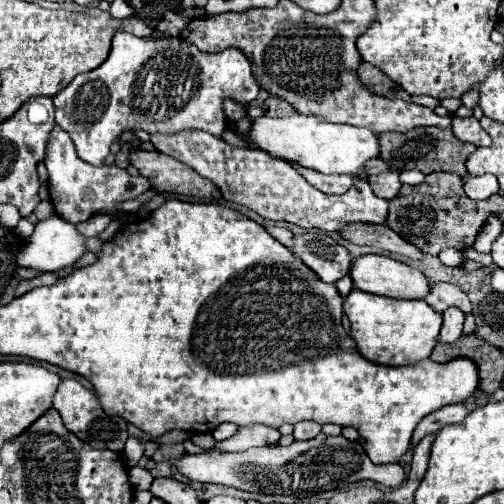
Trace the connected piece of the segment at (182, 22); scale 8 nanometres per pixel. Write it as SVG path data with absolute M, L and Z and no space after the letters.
M167 12L159 22L151 22L151 26L155 28L155 30L161 30L161 32L169 32L169 36L179 36L181 34L181 30L187 26L187 18L183 18L183 16L177 16L175 12Z

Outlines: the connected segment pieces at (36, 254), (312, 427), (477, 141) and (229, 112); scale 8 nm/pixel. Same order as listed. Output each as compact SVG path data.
M53 216L35 224L35 232L25 240L23 250L17 254L17 264L23 268L37 270L37 272L57 272L61 268L73 266L75 260L81 258L81 254L85 254L83 242L85 238L77 232L77 228L71 222L59 216Z
M297 422L293 436L297 440L307 440L307 438L315 438L319 432L321 432L321 424L317 422Z
M453 116L451 120L451 130L453 134L463 140L463 142L471 142L475 146L489 146L491 144L491 138L489 134L481 128L479 120L469 116L469 118L459 118L459 116Z
M225 100L223 107L227 119L232 122L237 122L246 115L246 112L242 109L241 105L232 100Z

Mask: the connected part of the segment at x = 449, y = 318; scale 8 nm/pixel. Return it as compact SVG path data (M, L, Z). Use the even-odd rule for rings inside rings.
M449 308L443 312L443 328L439 334L439 342L441 344L453 344L455 340L459 340L461 332L463 332L463 312L457 308Z

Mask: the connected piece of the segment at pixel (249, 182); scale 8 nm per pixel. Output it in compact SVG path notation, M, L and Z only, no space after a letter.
M187 130L177 134L151 134L151 144L175 160L187 164L203 178L209 178L229 202L241 204L259 216L275 222L291 222L307 230L327 230L339 232L345 224L385 224L387 220L387 200L373 194L371 186L355 178L349 192L341 196L329 196L311 186L289 162L275 160L269 154L255 148L237 148L221 138L215 138L201 130Z

